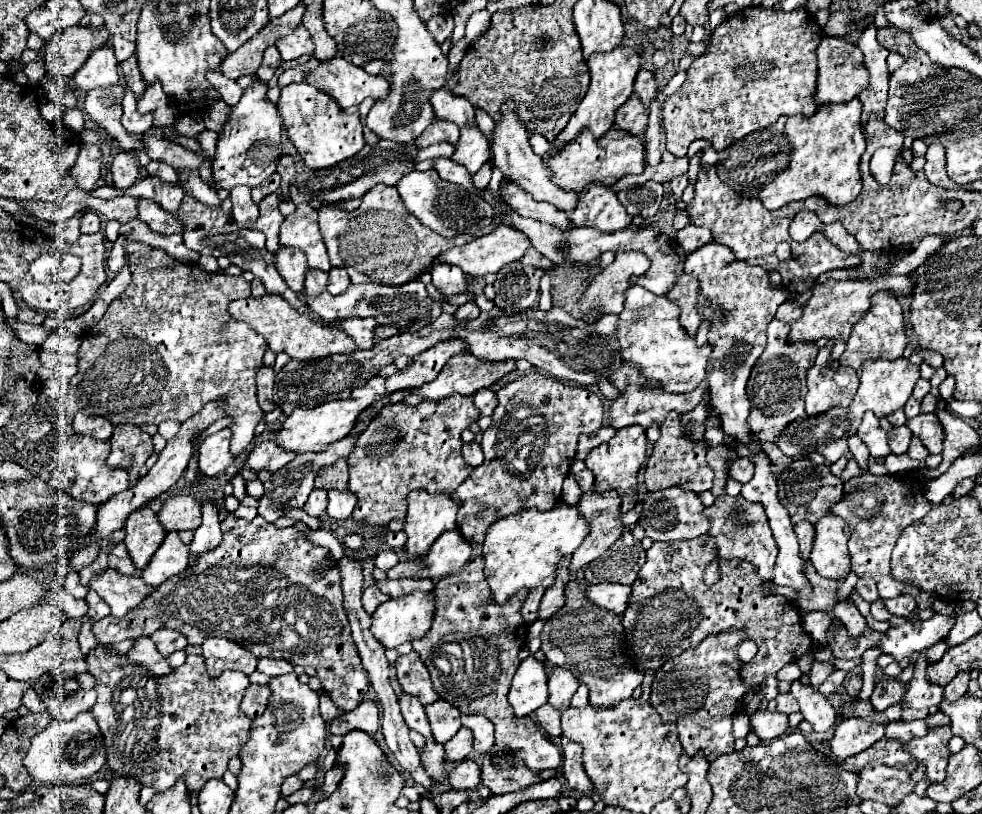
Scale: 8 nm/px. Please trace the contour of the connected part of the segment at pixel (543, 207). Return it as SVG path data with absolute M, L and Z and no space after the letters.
M504 178L504 188L502 188L502 198L504 202L518 212L520 216L526 218L534 218L540 222L550 222L556 224L556 228L560 230L570 230L574 228L570 224L570 220L564 216L564 212L556 212L556 208L552 208L552 204L544 204L544 202L536 202L524 188L520 188L518 184L514 184L512 180Z

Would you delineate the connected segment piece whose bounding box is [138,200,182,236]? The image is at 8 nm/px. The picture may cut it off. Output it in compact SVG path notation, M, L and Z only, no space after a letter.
M140 200L138 212L140 212L140 220L144 220L152 228L152 232L158 232L158 234L164 234L164 236L182 232L180 222L170 212L162 210L156 202Z

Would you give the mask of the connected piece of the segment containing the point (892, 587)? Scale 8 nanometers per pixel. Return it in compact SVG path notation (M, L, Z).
M864 474L848 480L844 484L844 500L834 504L830 512L848 522L852 536L848 542L852 556L852 570L858 576L870 576L878 584L878 594L882 600L896 598L906 584L892 580L890 574L890 554L900 536L900 532L924 518L932 504L924 498L924 488L918 478L912 476L874 476Z

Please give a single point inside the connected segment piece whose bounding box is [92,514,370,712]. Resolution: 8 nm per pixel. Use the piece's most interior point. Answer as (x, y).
(272, 591)

